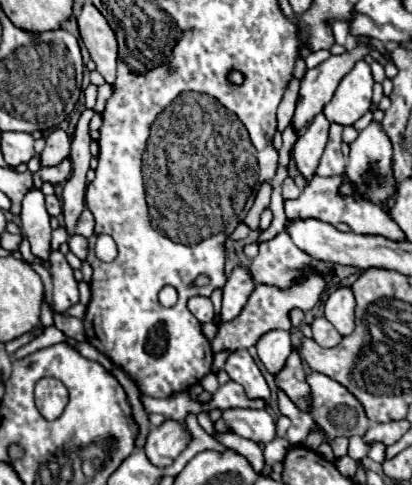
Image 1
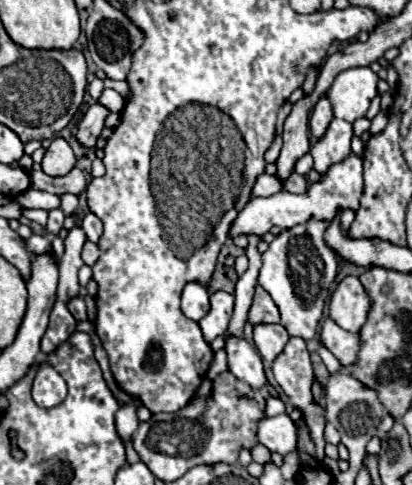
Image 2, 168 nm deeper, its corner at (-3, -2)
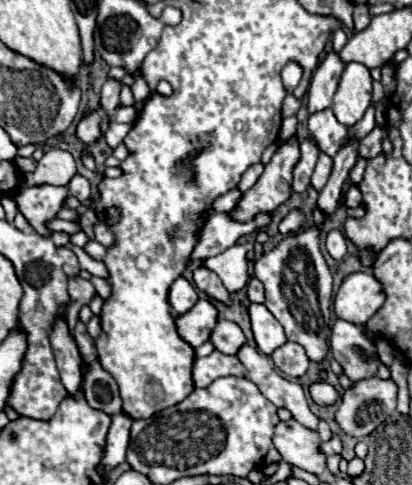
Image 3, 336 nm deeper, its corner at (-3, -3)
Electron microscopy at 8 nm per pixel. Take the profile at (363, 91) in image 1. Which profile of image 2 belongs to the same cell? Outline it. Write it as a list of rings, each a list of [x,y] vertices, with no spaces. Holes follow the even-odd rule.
[[[354,67],[342,71],[328,91],[328,99],[336,119],[354,123],[364,117],[376,95],[378,75],[370,67]]]

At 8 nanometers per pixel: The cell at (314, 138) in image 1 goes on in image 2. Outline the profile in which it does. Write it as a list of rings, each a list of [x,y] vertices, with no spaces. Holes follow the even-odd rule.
[[[322,97],[310,115],[310,145],[318,143],[324,137],[332,119],[334,119],[334,115],[332,115],[330,101],[326,97]]]

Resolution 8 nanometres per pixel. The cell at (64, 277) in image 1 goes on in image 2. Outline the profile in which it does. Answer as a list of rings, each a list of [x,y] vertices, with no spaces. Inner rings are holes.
[[[72,297],[68,301],[68,311],[76,317],[76,321],[84,321],[86,319],[86,305],[84,305],[82,297]]]

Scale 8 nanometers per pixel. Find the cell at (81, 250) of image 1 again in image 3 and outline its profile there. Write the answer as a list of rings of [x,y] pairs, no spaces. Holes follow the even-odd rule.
[[[90,240],[90,242],[84,246],[84,250],[86,250],[94,260],[104,260],[104,256],[106,256],[106,248],[104,248],[100,242],[96,242],[96,240]]]

